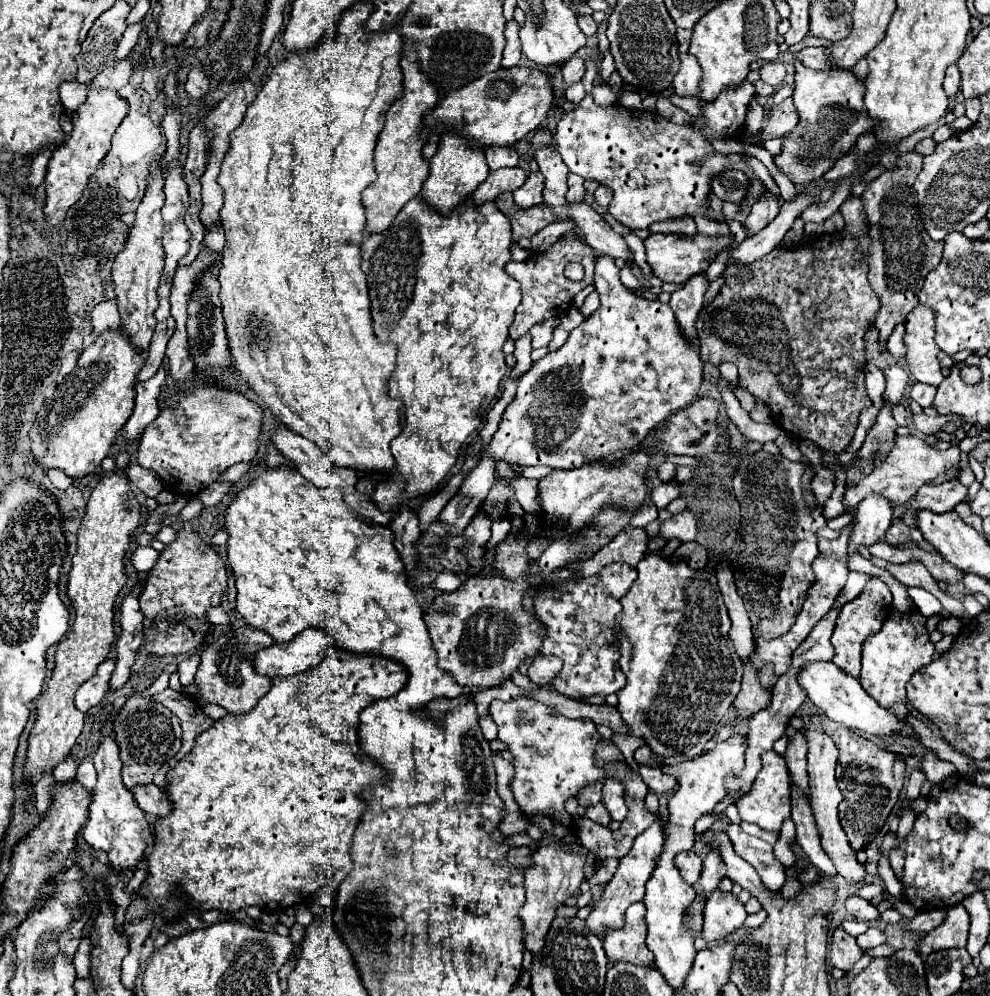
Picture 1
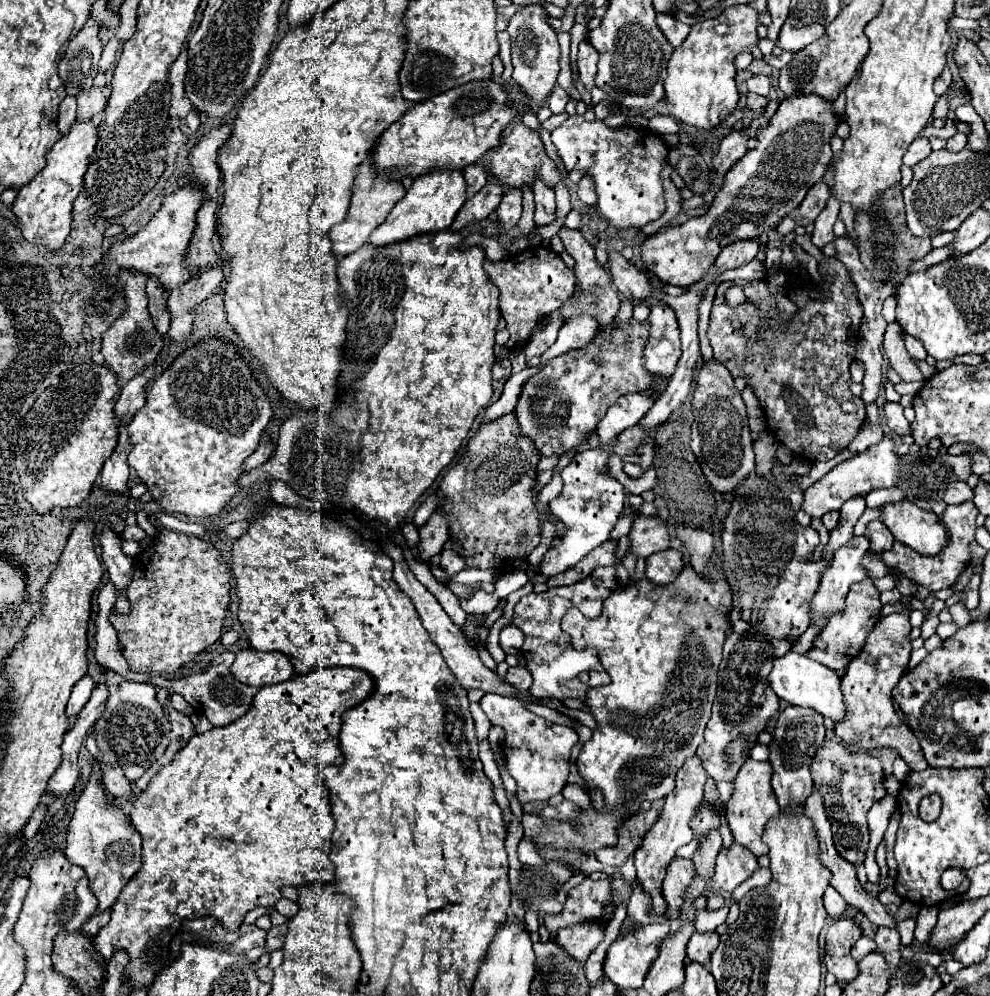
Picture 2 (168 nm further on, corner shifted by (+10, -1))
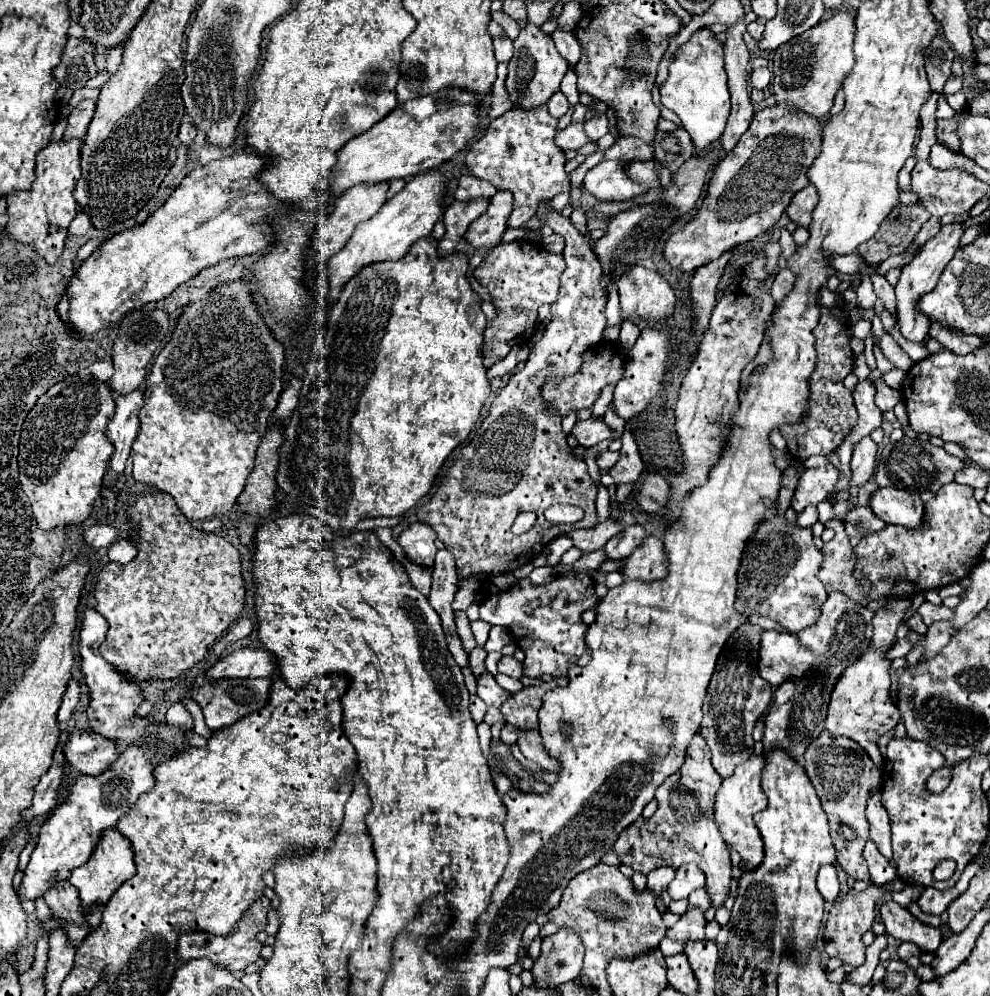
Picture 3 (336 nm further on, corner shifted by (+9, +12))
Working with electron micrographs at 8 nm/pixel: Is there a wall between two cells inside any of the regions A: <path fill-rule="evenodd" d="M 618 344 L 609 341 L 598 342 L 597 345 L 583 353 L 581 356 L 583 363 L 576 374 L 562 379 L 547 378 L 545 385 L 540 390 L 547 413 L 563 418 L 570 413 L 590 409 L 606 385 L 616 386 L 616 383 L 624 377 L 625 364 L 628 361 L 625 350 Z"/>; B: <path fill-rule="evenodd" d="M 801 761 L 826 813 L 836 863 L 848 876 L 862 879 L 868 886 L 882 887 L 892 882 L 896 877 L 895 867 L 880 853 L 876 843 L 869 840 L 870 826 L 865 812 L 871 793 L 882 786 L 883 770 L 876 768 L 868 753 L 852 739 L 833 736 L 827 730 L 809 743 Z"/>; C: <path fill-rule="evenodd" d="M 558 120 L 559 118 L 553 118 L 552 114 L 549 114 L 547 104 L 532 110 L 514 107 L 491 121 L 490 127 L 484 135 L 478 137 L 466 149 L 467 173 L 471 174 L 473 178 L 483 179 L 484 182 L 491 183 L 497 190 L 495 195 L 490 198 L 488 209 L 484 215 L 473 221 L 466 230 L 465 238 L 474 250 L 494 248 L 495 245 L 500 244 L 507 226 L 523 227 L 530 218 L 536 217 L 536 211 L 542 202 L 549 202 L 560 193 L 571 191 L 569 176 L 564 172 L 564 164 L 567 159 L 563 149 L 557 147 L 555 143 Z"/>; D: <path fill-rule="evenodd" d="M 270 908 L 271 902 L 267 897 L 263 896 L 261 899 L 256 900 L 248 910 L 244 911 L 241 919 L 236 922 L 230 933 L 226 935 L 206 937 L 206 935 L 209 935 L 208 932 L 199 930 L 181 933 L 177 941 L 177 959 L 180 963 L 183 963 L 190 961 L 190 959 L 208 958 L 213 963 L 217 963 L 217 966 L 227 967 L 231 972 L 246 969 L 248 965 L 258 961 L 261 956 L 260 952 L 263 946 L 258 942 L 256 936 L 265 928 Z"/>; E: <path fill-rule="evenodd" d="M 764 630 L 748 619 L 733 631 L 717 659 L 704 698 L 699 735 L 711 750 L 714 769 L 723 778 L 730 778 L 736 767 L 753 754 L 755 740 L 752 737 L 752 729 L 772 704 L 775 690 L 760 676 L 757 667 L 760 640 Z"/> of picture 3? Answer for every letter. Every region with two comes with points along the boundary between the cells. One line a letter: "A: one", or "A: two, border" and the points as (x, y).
A: one
B: two, border (869, 840), (863, 846), (862, 855), (868, 869), (868, 877), (873, 883)
C: two, border (497, 190), (506, 189), (512, 195), (512, 210), (508, 215), (507, 225)
D: one
E: one

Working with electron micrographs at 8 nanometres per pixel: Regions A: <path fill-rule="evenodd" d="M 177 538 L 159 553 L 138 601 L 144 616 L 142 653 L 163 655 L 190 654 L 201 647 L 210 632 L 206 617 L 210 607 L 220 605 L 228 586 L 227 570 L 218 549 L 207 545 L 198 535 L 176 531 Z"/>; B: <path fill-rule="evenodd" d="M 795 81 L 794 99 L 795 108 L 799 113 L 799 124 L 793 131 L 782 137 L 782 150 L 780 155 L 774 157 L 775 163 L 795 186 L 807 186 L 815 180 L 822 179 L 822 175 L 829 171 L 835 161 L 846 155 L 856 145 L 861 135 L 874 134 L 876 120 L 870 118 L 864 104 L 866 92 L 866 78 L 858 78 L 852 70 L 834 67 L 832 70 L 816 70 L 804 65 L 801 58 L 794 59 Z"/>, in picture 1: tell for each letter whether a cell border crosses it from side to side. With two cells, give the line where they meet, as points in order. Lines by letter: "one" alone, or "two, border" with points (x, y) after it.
A: one
B: one

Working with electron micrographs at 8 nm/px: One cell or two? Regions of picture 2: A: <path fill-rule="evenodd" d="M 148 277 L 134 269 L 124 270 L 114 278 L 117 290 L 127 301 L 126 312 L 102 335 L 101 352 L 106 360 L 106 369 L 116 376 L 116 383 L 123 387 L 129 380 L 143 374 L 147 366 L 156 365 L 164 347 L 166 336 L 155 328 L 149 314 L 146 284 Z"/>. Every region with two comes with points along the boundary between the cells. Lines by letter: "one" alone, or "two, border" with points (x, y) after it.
A: one

